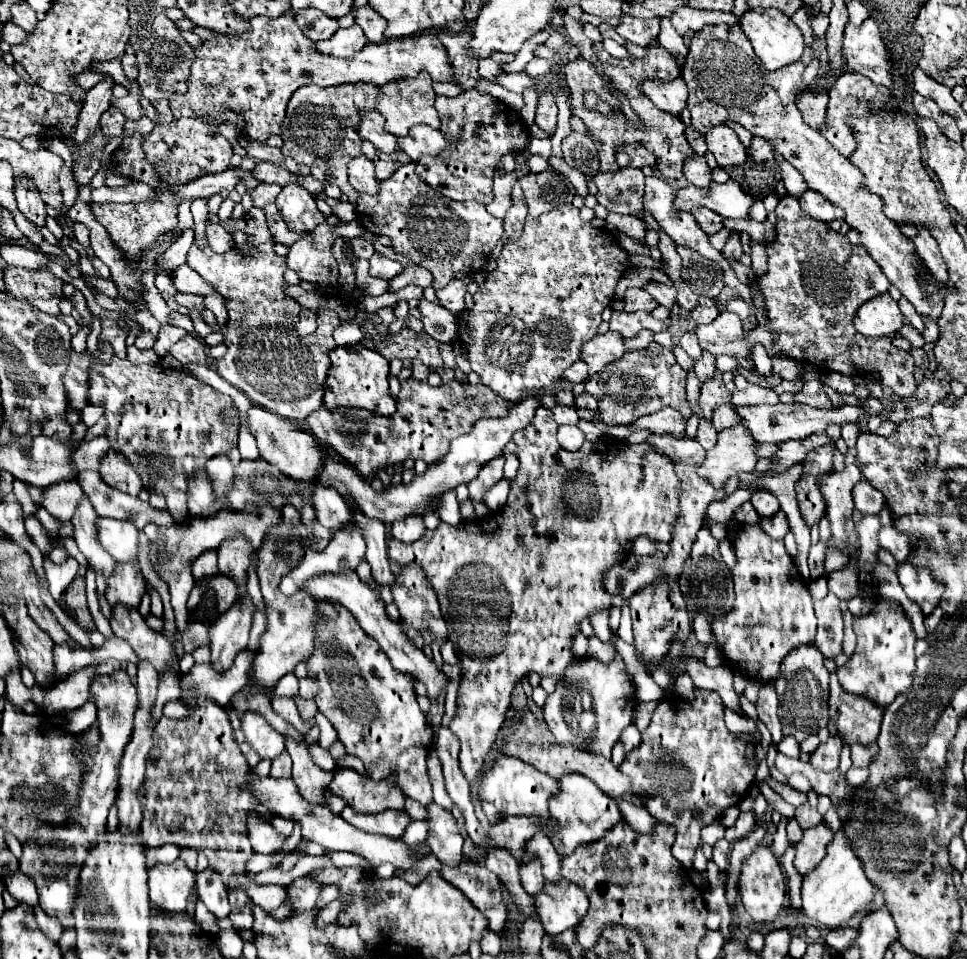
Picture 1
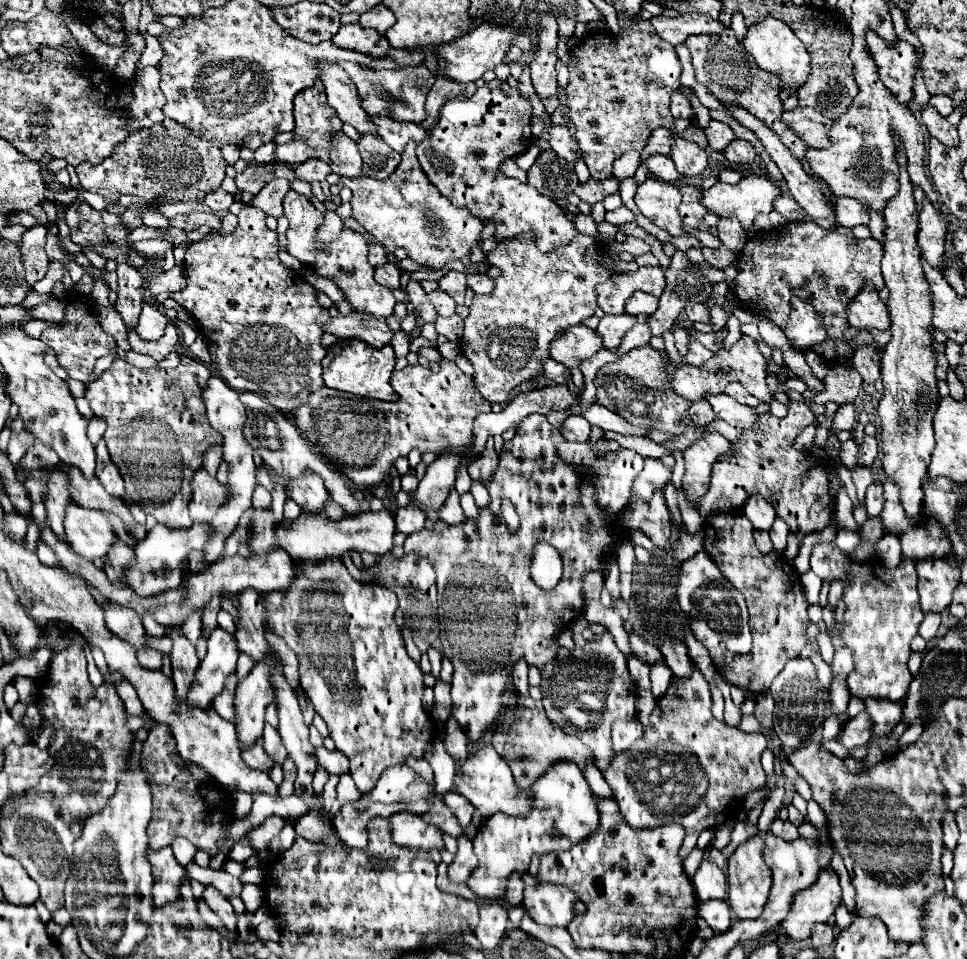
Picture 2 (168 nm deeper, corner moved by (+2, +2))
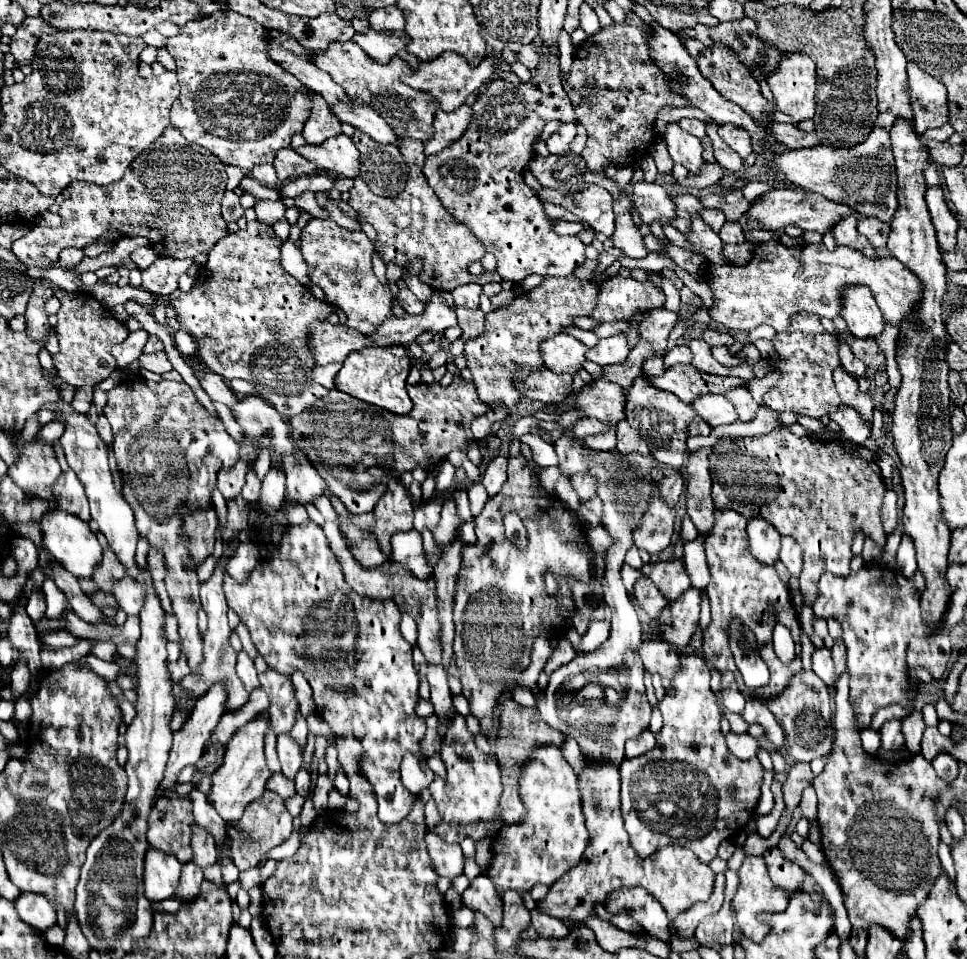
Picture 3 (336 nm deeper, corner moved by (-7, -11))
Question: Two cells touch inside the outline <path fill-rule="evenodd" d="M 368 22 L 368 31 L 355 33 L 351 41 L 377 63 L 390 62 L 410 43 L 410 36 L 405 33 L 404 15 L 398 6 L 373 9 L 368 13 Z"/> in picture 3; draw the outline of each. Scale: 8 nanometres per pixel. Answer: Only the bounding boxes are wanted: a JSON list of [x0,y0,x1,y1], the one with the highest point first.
[[368,6,405,32],[352,28,410,64]]

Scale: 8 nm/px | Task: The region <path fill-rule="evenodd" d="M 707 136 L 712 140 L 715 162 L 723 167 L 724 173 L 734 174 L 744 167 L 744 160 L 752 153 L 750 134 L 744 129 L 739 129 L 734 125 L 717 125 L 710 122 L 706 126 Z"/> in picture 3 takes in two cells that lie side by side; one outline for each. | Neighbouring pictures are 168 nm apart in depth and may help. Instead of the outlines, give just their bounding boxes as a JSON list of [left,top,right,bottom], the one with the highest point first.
[[706,122,744,174],[717,124,752,159]]

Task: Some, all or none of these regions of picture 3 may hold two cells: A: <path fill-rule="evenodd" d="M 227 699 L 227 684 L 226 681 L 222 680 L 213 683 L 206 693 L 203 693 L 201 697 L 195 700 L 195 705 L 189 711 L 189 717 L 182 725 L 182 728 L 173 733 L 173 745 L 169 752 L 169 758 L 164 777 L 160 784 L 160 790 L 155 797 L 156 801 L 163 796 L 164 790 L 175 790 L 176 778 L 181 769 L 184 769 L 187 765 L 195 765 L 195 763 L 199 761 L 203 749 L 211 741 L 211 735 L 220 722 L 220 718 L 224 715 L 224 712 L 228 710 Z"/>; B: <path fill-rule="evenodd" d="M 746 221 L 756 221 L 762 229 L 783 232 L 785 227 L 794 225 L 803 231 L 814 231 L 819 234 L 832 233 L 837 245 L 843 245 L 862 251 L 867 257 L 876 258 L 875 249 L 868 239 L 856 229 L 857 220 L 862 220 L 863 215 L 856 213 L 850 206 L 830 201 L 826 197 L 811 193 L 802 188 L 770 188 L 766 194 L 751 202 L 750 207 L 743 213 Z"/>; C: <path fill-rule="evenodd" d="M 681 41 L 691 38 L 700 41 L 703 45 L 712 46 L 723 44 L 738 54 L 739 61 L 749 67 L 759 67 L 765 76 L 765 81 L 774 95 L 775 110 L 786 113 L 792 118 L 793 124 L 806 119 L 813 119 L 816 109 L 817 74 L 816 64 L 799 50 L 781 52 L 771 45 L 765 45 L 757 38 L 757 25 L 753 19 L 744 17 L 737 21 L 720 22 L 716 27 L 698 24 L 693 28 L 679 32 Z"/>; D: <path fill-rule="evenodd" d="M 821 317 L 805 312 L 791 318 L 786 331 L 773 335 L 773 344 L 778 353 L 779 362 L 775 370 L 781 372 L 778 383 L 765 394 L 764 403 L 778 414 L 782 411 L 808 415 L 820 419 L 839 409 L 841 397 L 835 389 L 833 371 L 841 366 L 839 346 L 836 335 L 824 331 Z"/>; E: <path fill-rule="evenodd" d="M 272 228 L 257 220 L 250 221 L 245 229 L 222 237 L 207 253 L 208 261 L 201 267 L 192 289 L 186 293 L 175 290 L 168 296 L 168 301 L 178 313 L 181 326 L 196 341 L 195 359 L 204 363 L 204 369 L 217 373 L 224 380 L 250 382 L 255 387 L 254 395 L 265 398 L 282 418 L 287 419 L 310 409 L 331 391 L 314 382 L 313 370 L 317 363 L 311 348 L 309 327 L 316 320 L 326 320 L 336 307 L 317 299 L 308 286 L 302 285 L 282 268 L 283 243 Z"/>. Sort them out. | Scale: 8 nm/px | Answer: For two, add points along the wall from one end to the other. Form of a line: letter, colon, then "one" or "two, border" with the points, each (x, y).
A: one
B: two, border (856, 220), (851, 215), (846, 215), (835, 223), (829, 231)
C: two, border (781, 52), (776, 68), (765, 76)
D: one
E: one

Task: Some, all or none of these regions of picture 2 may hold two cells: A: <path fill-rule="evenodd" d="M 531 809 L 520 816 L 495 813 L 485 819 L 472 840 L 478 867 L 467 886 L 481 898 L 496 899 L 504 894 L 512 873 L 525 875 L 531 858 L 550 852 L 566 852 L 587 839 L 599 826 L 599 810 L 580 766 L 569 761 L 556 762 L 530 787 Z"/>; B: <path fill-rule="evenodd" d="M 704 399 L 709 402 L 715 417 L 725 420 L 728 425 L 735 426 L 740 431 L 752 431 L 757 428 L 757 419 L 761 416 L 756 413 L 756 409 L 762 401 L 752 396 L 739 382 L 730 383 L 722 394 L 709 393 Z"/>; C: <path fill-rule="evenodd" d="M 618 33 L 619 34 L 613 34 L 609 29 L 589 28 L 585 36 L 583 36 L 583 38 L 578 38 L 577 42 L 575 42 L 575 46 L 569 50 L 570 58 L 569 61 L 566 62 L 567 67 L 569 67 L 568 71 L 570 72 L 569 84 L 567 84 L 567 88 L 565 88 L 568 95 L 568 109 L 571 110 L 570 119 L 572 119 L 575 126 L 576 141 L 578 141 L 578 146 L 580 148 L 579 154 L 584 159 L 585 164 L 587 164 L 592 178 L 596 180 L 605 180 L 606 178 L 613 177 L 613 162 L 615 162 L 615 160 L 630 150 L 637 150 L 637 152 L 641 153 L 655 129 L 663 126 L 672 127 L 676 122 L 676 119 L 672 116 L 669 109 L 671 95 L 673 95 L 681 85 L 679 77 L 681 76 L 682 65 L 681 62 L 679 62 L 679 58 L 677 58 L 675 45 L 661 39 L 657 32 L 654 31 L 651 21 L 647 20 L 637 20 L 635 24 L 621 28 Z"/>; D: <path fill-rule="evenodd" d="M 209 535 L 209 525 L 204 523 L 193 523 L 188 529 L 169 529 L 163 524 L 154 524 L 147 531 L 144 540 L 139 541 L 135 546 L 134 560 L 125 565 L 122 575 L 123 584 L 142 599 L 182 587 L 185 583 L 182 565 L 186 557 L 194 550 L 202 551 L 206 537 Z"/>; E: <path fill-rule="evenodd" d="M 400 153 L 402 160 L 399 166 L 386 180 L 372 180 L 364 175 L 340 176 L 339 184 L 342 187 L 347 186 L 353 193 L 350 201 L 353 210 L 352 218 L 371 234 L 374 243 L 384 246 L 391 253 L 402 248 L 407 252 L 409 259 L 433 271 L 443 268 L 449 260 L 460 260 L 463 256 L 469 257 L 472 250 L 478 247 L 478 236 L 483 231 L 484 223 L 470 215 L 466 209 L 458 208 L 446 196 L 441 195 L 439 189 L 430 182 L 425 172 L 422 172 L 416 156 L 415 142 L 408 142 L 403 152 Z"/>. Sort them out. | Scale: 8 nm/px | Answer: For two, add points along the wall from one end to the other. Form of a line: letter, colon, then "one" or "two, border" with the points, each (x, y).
A: one
B: two, border (724, 393), (732, 396), (739, 403), (755, 409)
C: one
D: one
E: one

